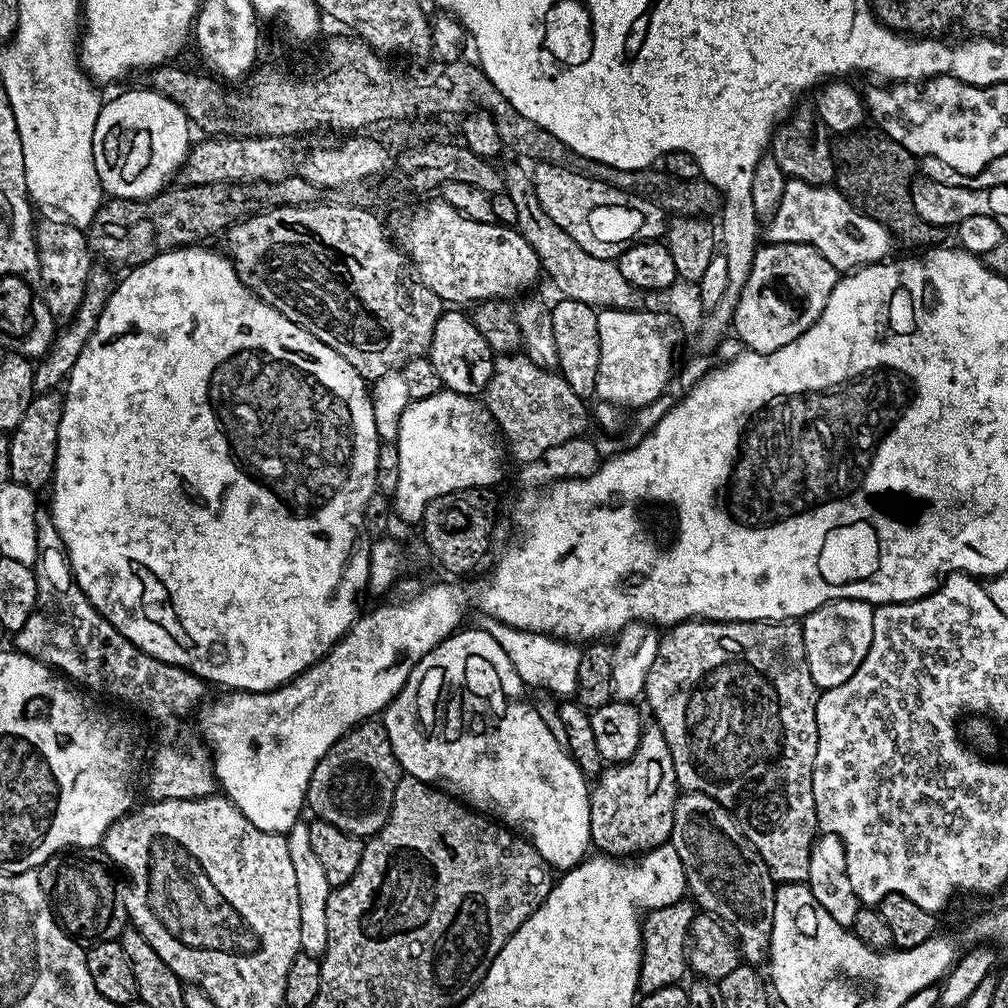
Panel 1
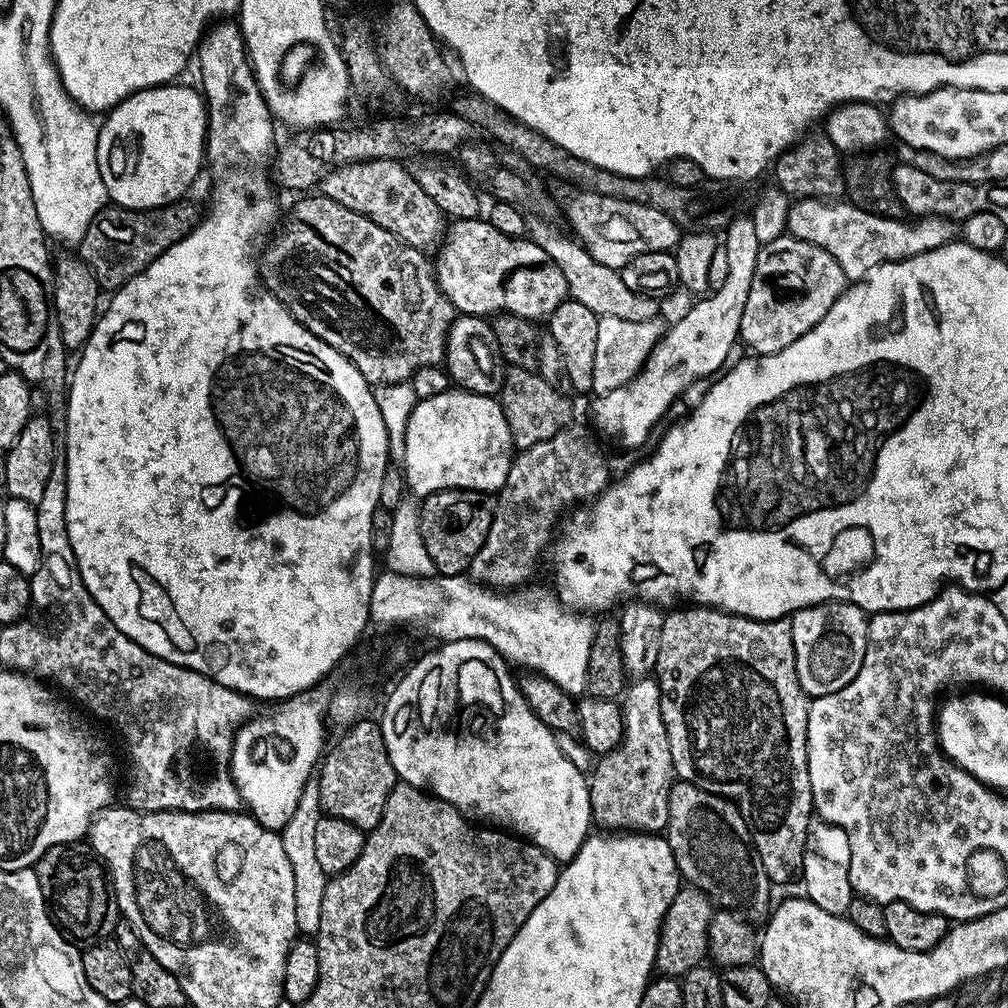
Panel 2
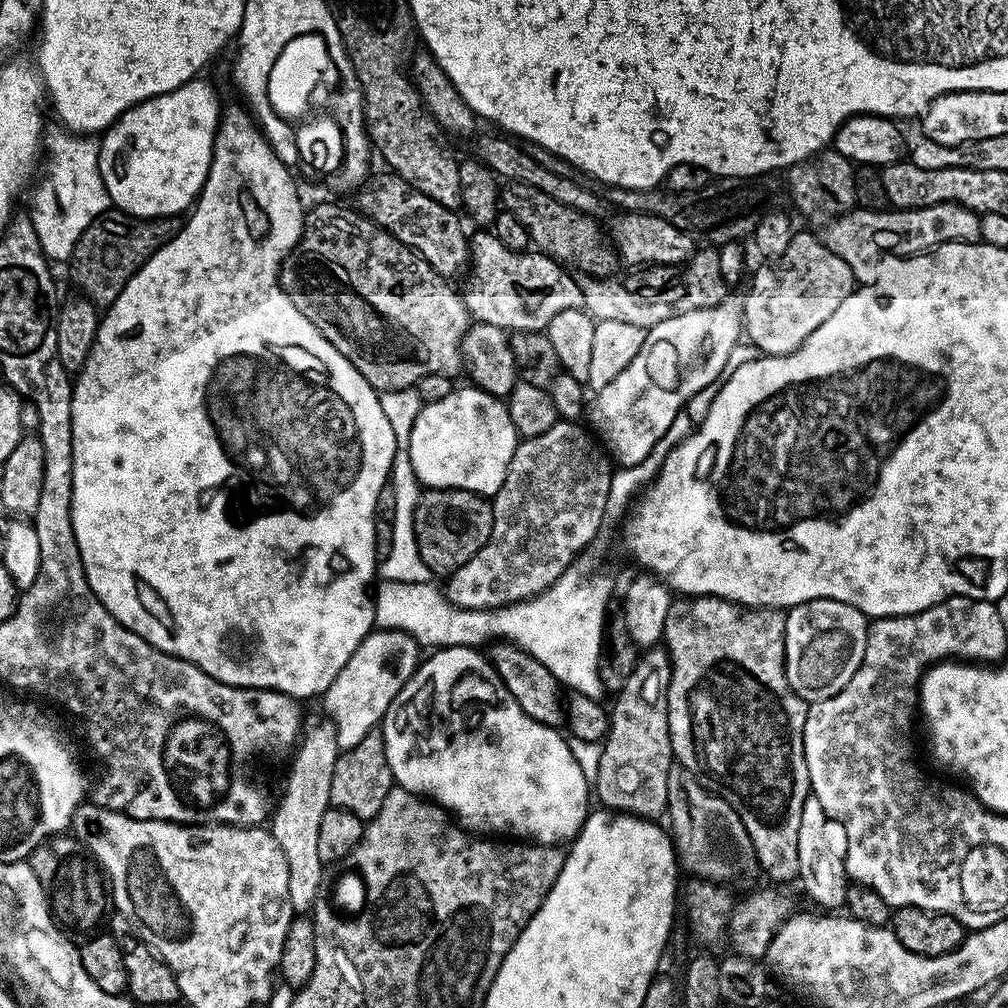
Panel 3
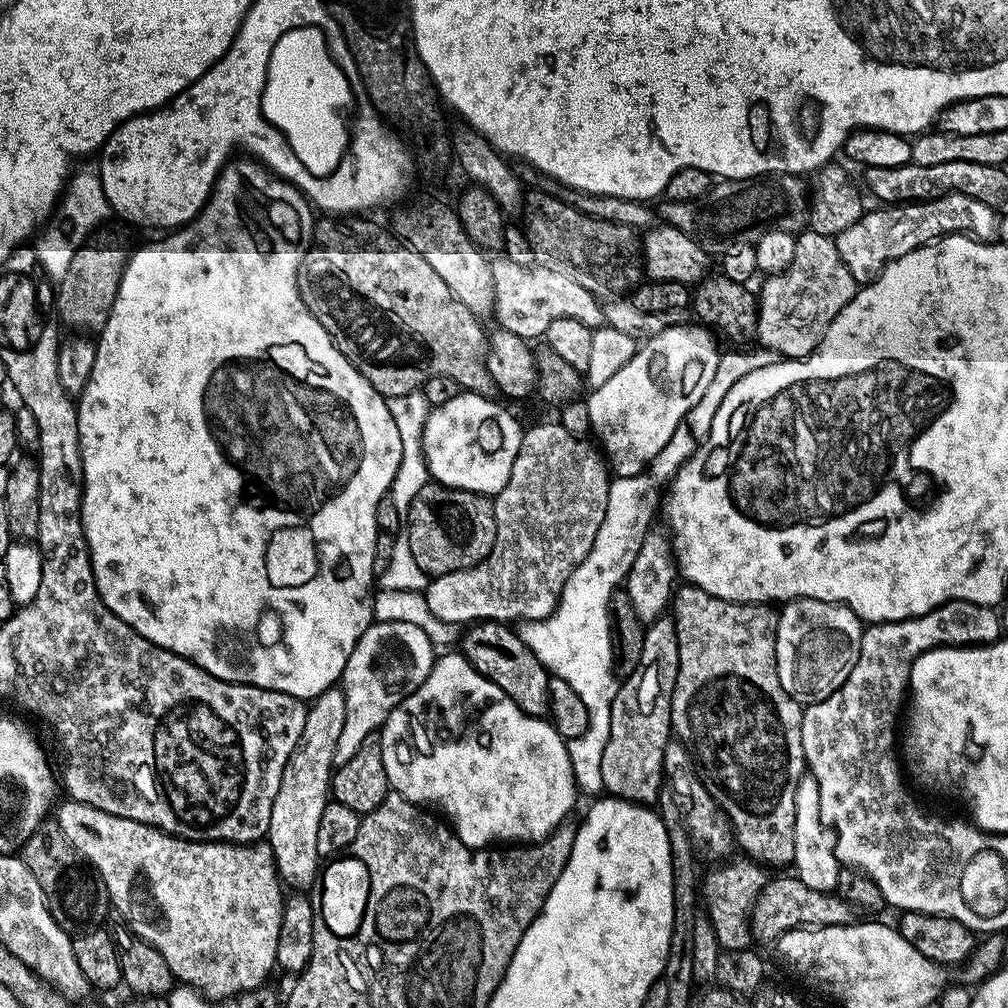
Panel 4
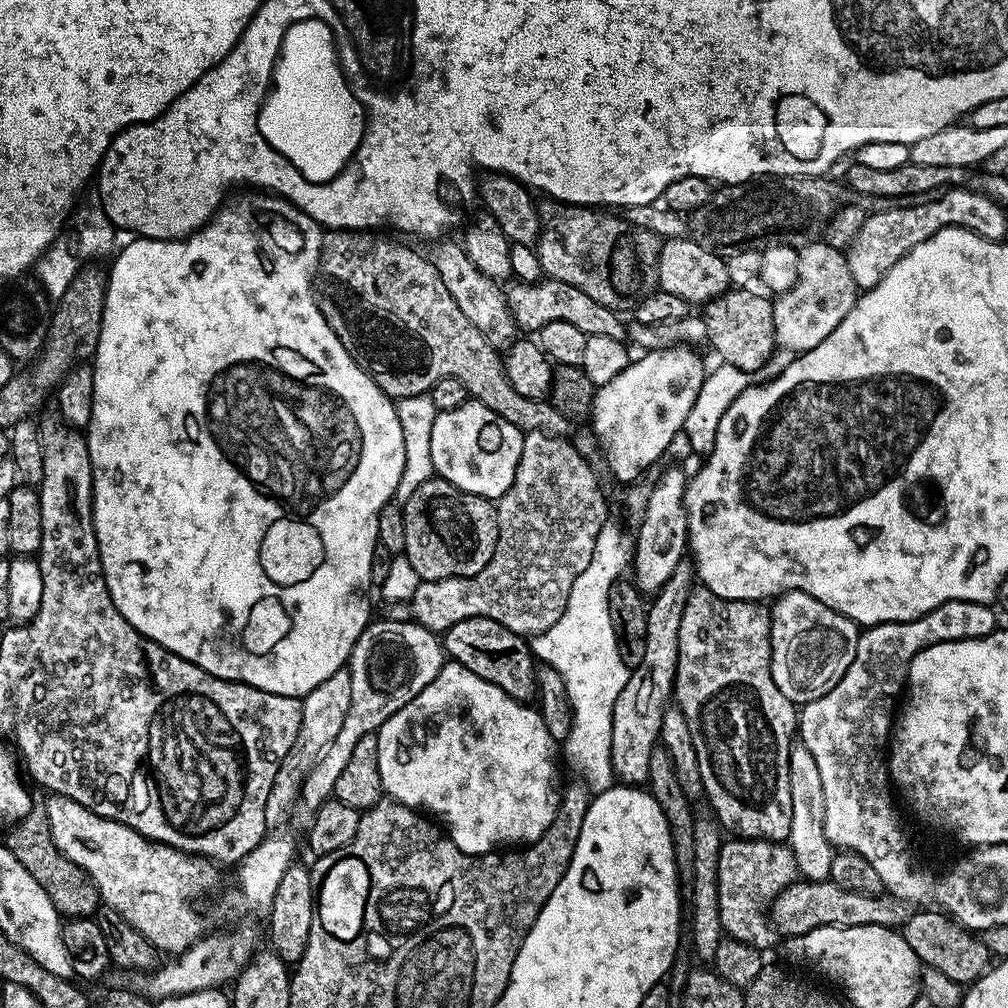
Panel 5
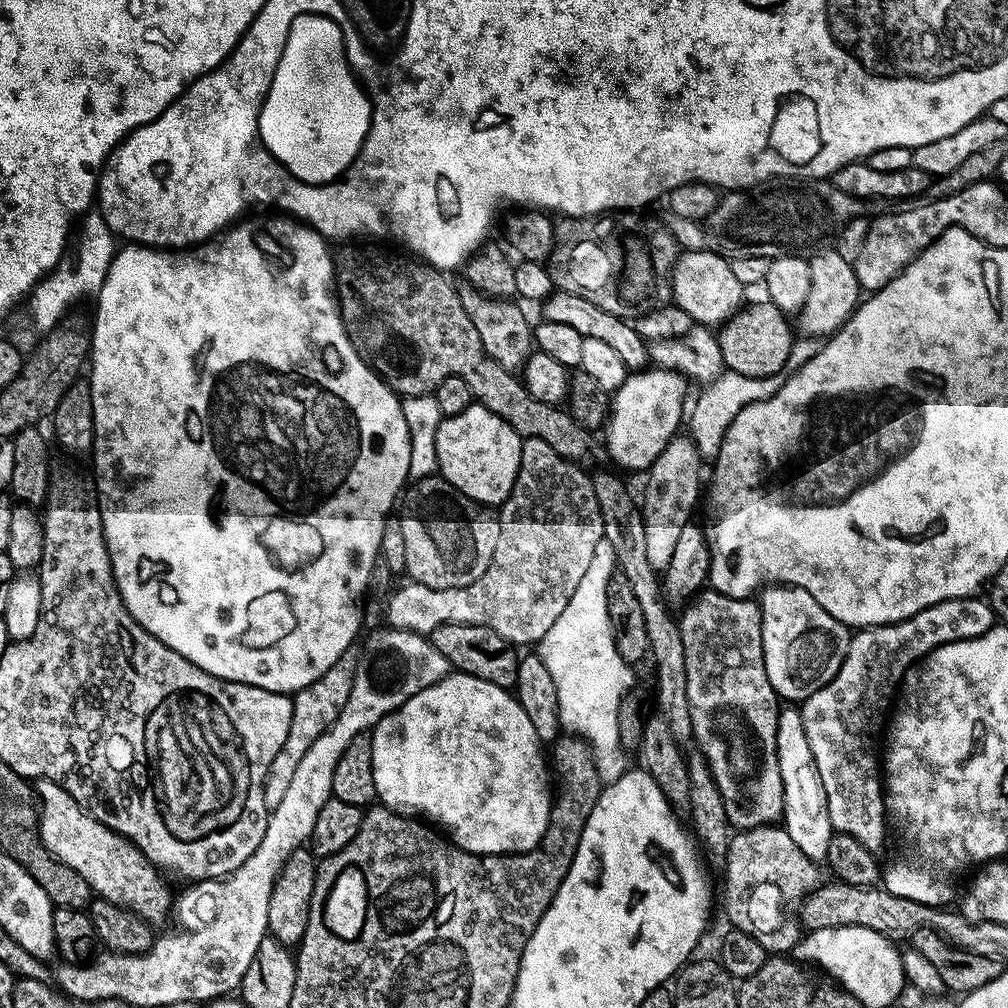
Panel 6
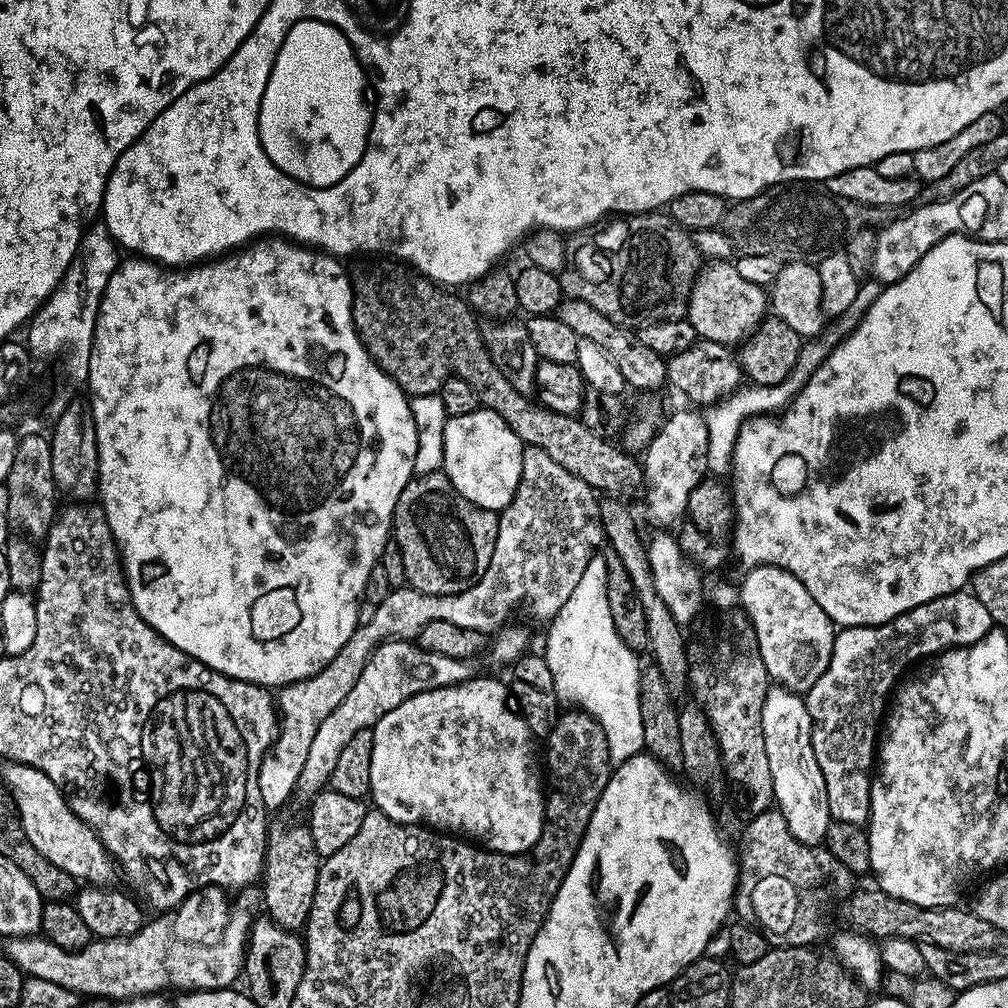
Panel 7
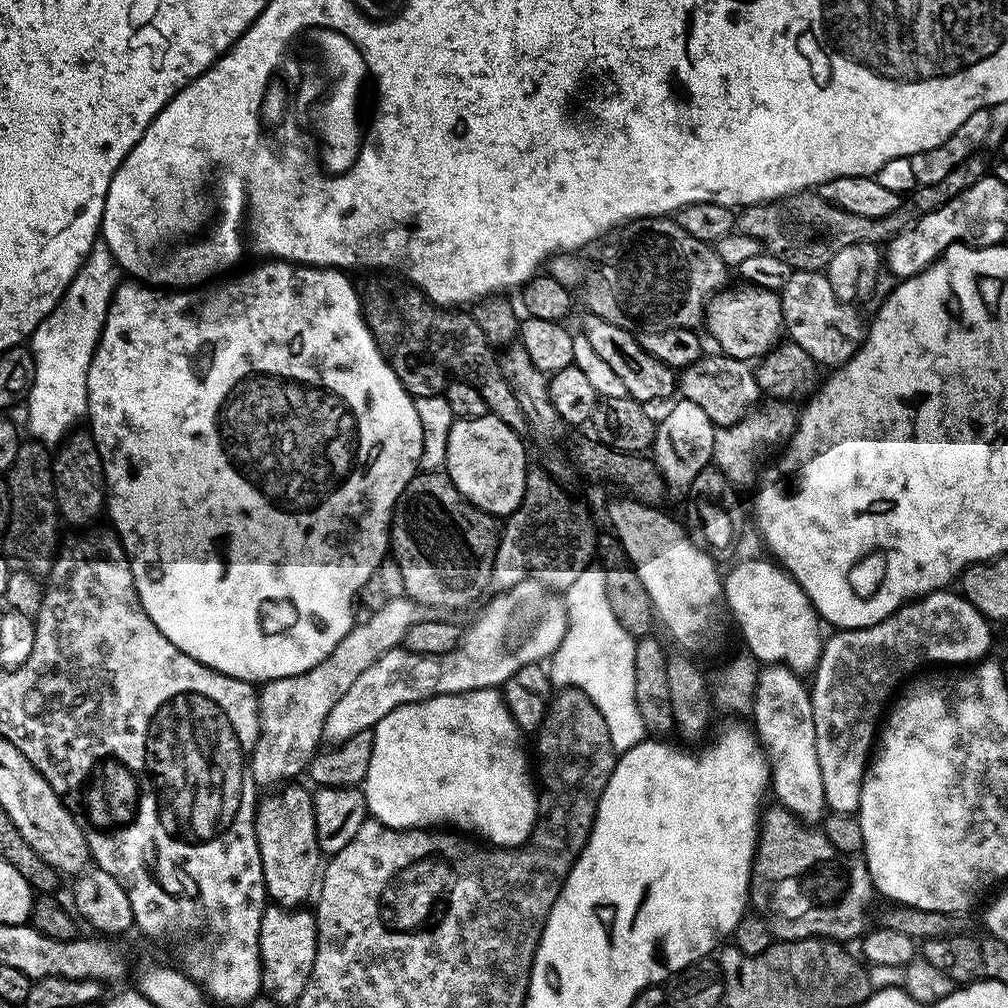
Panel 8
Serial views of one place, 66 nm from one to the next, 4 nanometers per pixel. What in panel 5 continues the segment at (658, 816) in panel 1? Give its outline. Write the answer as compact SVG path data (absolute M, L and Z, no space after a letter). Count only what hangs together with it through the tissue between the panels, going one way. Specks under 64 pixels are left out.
M683 558L674 566L670 578L656 591L647 605L646 618L646 651L642 663L631 669L626 686L622 686L622 694L614 702L612 711L612 741L610 742L610 762L612 775L621 785L644 786L648 782L650 770L650 754L658 747L662 714L669 707L670 697L676 683L676 663L678 662L678 626L682 626L682 610L686 610L686 598L690 598L690 590L697 583L696 566L691 559Z

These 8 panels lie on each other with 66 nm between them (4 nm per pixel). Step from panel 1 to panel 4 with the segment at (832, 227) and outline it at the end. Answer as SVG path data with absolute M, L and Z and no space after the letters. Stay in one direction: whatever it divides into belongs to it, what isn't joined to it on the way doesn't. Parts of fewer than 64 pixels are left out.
M951 192L942 198L917 200L915 204L876 206L873 212L872 209L865 211L854 226L842 230L834 239L838 254L842 254L842 262L846 262L857 285L863 286L875 280L886 264L902 258L902 254L910 254L941 236L953 234L970 236L973 240L995 241L998 237L998 213L986 206L986 202L978 202L978 198Z

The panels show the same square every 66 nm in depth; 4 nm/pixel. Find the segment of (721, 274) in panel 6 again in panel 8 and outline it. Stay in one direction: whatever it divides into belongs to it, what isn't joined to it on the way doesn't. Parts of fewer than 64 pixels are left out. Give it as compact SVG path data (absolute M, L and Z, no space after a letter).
M755 286L740 287L744 288L736 288L733 292L725 290L719 296L713 296L706 313L706 329L723 355L735 360L756 362L771 352L785 335L782 302L779 292Z

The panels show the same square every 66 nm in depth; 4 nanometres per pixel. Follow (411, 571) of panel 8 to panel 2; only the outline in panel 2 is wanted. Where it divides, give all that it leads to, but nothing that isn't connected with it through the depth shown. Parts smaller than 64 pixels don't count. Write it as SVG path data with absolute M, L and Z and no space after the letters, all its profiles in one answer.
M447 488L423 497L422 506L419 505L421 536L425 540L426 551L434 560L439 575L458 575L469 571L472 559L486 542L488 531L492 525L494 504L483 492L474 492L470 488Z

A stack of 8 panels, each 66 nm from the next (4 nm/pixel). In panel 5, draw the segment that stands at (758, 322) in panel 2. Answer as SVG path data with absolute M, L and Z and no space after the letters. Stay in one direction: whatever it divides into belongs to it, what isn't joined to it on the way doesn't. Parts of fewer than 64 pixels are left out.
M826 242L805 244L799 249L798 278L790 290L779 293L772 300L774 312L774 334L779 347L802 353L808 352L818 342L825 340L850 314L856 304L858 289L854 274L850 274L848 257L843 251Z

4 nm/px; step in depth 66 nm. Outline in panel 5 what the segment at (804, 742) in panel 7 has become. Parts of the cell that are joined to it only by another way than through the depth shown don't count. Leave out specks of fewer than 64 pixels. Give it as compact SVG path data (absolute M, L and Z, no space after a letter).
M799 742L793 743L790 754L790 806L792 813L787 843L796 859L797 873L805 880L827 880L834 849L824 829L822 774L818 774L814 754L810 754L810 750L806 750L806 746Z

